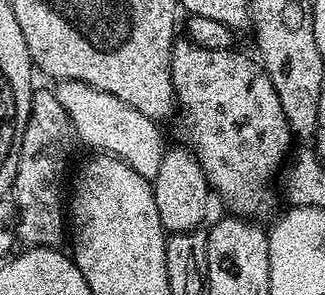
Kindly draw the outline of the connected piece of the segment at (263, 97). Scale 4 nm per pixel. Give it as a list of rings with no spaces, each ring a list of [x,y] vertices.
[[[187,39],[174,40],[171,59],[173,94],[177,96],[179,117],[181,113],[184,144],[197,156],[212,192],[221,196],[230,214],[261,219],[257,217],[265,217],[273,209],[273,180],[276,177],[278,180],[290,156],[289,144],[295,141],[295,134],[289,128],[283,103],[279,103],[279,95],[275,95],[275,87],[264,68],[252,56],[249,58],[247,54],[237,52],[236,48],[207,51],[207,47],[193,45]]]

